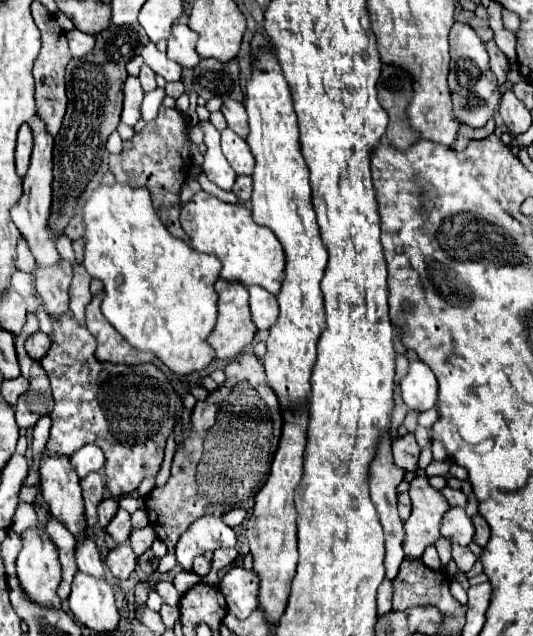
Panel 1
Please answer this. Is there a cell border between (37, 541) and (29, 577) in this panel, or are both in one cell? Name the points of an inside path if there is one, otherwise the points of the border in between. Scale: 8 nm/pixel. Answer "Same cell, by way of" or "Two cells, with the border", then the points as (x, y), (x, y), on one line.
Same cell, by way of (32, 574)

